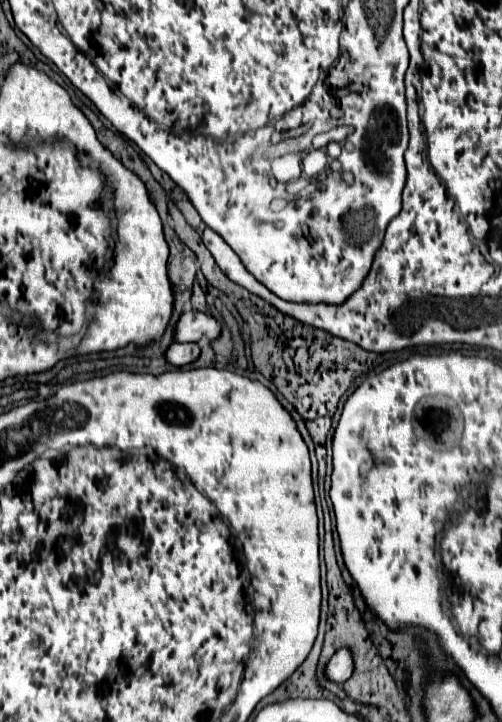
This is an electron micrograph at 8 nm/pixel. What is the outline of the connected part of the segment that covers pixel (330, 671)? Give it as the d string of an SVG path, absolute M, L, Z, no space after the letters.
M338 650L330 662L326 664L326 678L330 682L336 682L336 684L342 684L346 678L350 678L354 671L354 660L348 650Z

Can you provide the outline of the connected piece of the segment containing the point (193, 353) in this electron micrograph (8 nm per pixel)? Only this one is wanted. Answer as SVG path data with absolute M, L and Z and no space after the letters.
M172 344L166 352L166 360L174 366L184 366L194 362L200 356L200 348L196 344Z

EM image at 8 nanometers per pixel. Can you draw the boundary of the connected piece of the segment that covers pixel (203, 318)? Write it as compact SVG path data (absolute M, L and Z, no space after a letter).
M184 310L174 328L174 342L198 342L200 338L214 340L220 334L220 324L198 310Z

